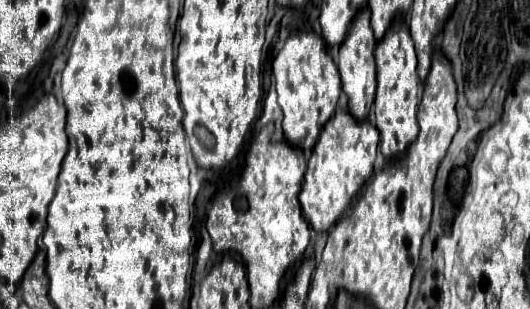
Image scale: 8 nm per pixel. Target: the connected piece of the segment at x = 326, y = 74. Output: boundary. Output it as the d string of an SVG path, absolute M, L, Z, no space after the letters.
M293 32L273 60L273 76L279 94L277 102L283 110L283 138L299 150L311 150L323 126L331 120L341 96L339 72L321 36Z

